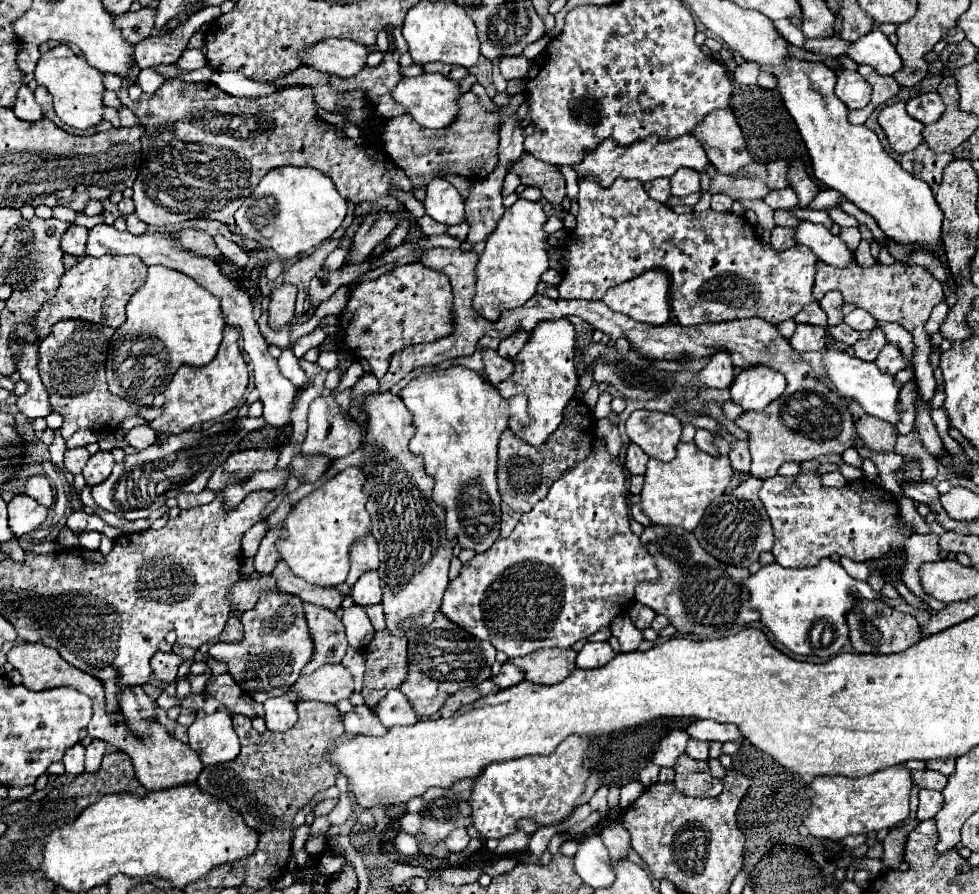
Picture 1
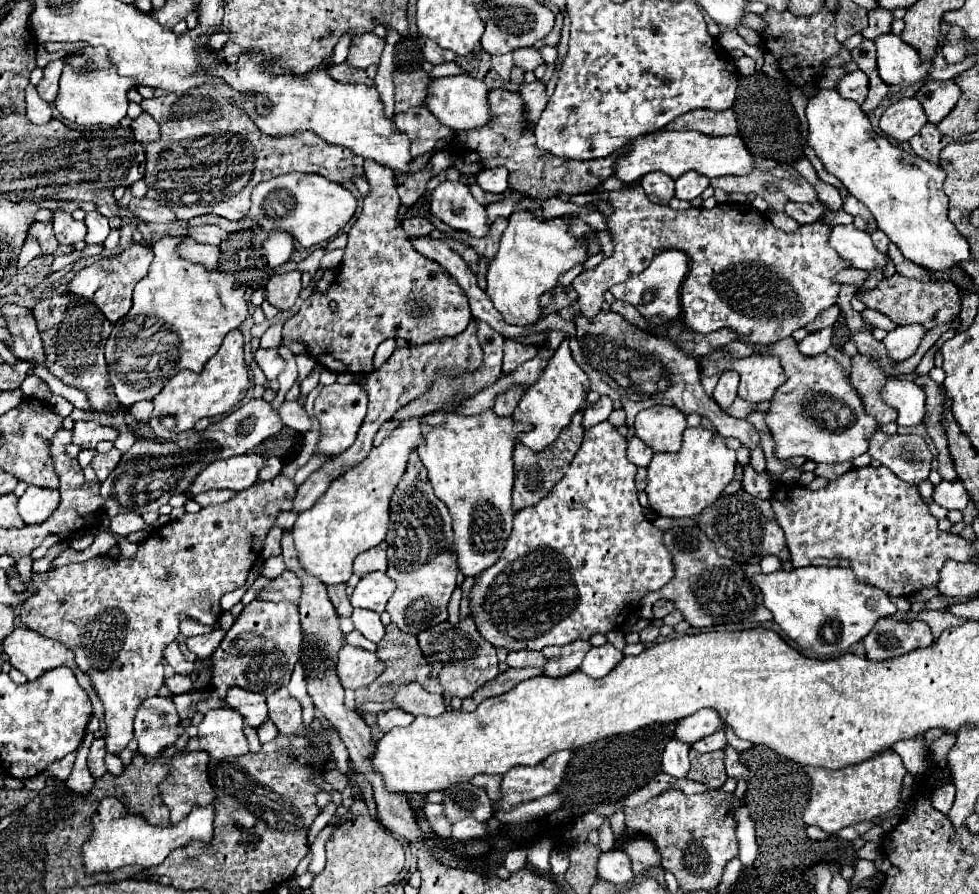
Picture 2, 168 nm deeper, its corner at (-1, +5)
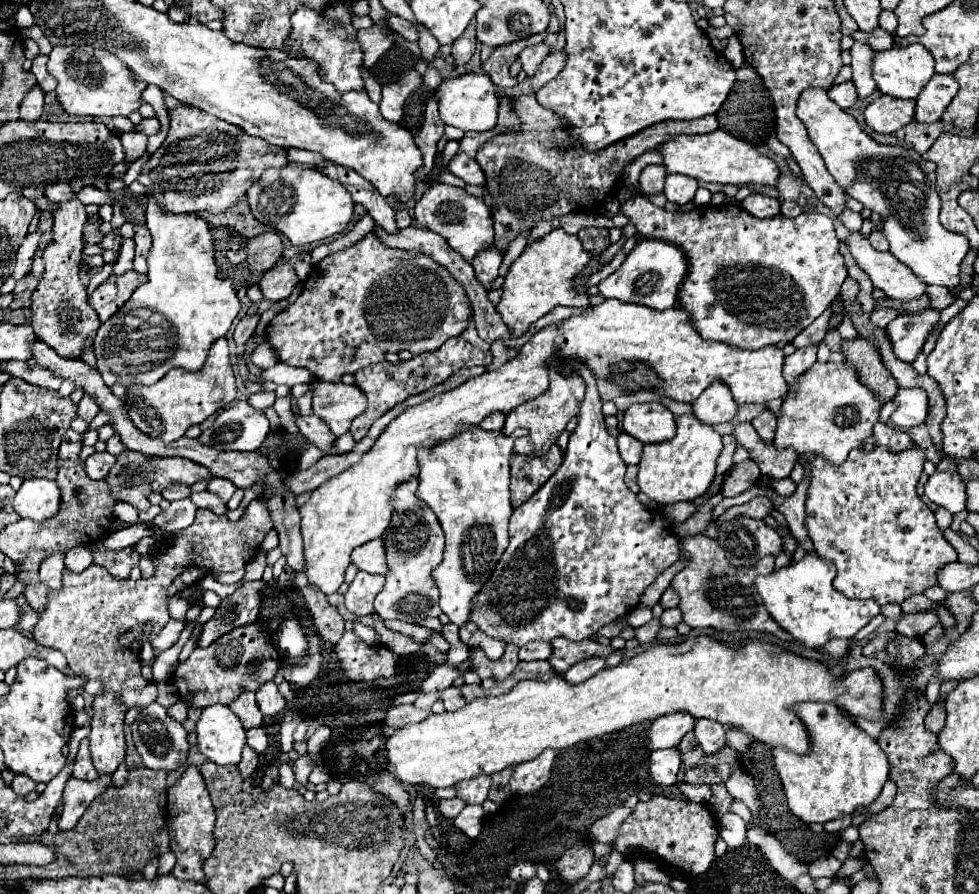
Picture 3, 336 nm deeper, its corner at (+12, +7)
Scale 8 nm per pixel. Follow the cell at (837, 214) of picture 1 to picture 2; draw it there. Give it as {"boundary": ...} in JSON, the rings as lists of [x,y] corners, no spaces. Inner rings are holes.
{"boundary":[[[789,201],[785,205],[785,213],[801,225],[815,223],[825,213],[825,209],[827,209],[825,205],[807,205],[807,203],[795,203],[795,201]]]}

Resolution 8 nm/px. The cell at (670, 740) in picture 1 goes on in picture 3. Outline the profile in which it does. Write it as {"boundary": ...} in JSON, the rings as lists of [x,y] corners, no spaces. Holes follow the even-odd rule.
{"boundary":[[[656,749],[650,755],[650,777],[656,785],[674,785],[680,769],[678,749]]]}

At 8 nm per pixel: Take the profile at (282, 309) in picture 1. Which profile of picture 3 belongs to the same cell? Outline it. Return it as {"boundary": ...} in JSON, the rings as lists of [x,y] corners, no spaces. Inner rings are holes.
{"boundary":[[[280,263],[276,267],[272,267],[270,271],[266,271],[258,283],[264,299],[268,301],[280,301],[280,299],[286,299],[292,289],[298,285],[298,277],[292,269],[292,265],[288,263]]]}

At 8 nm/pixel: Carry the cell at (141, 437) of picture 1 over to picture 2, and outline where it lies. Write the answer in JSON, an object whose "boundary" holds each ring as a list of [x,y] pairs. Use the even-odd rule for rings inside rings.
{"boundary":[[[139,401],[135,403],[135,405],[131,405],[129,411],[131,411],[131,415],[133,415],[135,419],[143,421],[145,425],[149,425],[149,415],[151,415],[151,411],[153,411],[153,403],[151,403],[151,401]]]}

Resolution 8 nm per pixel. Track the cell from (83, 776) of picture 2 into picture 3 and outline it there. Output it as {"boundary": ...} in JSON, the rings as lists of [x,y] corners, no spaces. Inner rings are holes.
{"boundary":[[[102,774],[96,781],[82,781],[76,777],[70,777],[64,787],[64,809],[60,815],[60,829],[70,829],[76,825],[76,821],[84,815],[88,805],[112,783],[112,775]]]}

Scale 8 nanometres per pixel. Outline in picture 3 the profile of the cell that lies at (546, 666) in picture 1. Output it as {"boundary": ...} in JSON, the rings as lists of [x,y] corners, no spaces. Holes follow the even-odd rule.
{"boundary":[[[556,637],[552,641],[552,655],[548,659],[548,663],[552,665],[552,669],[558,675],[564,675],[568,671],[568,667],[572,667],[576,661],[582,661],[586,657],[606,657],[612,651],[610,645],[600,645],[594,639],[586,639],[586,641],[566,641],[562,637]]]}

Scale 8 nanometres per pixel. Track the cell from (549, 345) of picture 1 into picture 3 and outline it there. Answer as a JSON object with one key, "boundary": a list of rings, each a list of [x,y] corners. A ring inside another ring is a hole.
{"boundary":[[[550,367],[548,377],[550,377],[550,385],[542,393],[542,397],[534,397],[530,401],[524,401],[522,405],[518,405],[516,409],[512,409],[506,415],[506,425],[504,425],[506,435],[510,435],[518,427],[526,427],[530,431],[526,437],[518,437],[514,443],[514,451],[520,455],[530,455],[530,457],[544,455],[550,449],[550,445],[556,443],[560,431],[566,429],[566,423],[574,415],[578,415],[580,401],[584,397],[584,389],[586,389],[582,377],[578,377],[578,373],[564,375],[564,373],[560,373],[558,367]]]}

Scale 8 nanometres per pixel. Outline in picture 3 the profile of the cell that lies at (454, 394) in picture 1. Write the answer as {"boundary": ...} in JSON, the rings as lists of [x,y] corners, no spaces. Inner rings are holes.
{"boundary":[[[474,425],[474,429],[470,427],[464,433],[456,433],[450,439],[438,441],[430,451],[426,447],[420,447],[418,451],[420,485],[416,495],[430,505],[446,535],[444,559],[434,569],[432,577],[440,589],[440,609],[458,627],[462,627],[468,621],[474,593],[482,587],[482,581],[486,581],[486,577],[492,573],[494,565],[498,563],[508,545],[508,519],[512,515],[510,491],[508,491],[510,455],[514,449],[514,438],[527,435],[527,429],[518,428],[511,435],[514,437],[504,435],[502,431],[484,431],[482,427]]]}

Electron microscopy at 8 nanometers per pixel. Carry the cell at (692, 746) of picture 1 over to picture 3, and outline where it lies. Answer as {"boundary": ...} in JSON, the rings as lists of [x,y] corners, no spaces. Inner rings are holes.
{"boundary":[[[698,719],[696,727],[694,727],[694,737],[700,743],[702,751],[708,755],[716,753],[718,749],[724,747],[724,743],[726,743],[724,733],[726,733],[726,727],[720,723],[714,723],[710,719]]]}

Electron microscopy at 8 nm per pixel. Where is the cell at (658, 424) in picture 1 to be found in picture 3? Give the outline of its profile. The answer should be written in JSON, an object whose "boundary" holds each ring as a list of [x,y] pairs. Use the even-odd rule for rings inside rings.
{"boundary":[[[658,401],[632,405],[624,413],[622,429],[642,443],[662,443],[676,435],[672,411]]]}

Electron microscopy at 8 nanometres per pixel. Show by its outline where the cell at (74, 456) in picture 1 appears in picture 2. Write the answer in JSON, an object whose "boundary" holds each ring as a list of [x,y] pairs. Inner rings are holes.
{"boundary":[[[77,421],[73,429],[73,443],[87,449],[95,449],[99,441],[115,441],[117,435],[119,431],[115,431],[113,427],[105,427],[97,421]]]}

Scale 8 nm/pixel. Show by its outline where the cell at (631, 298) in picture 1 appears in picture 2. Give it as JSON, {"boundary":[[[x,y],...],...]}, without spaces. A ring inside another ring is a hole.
{"boundary":[[[667,249],[651,261],[651,265],[641,271],[639,275],[611,287],[615,299],[631,303],[643,317],[661,317],[661,319],[673,319],[681,313],[681,301],[679,301],[679,289],[687,277],[689,271],[689,257],[677,249]]]}

